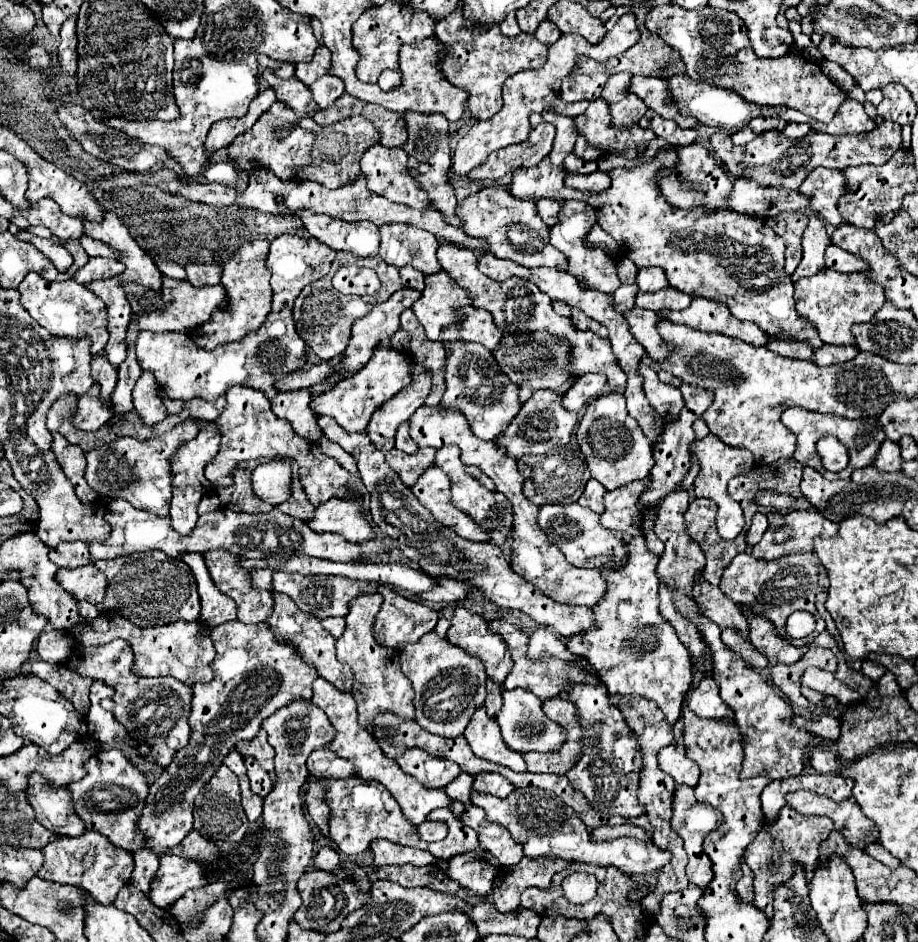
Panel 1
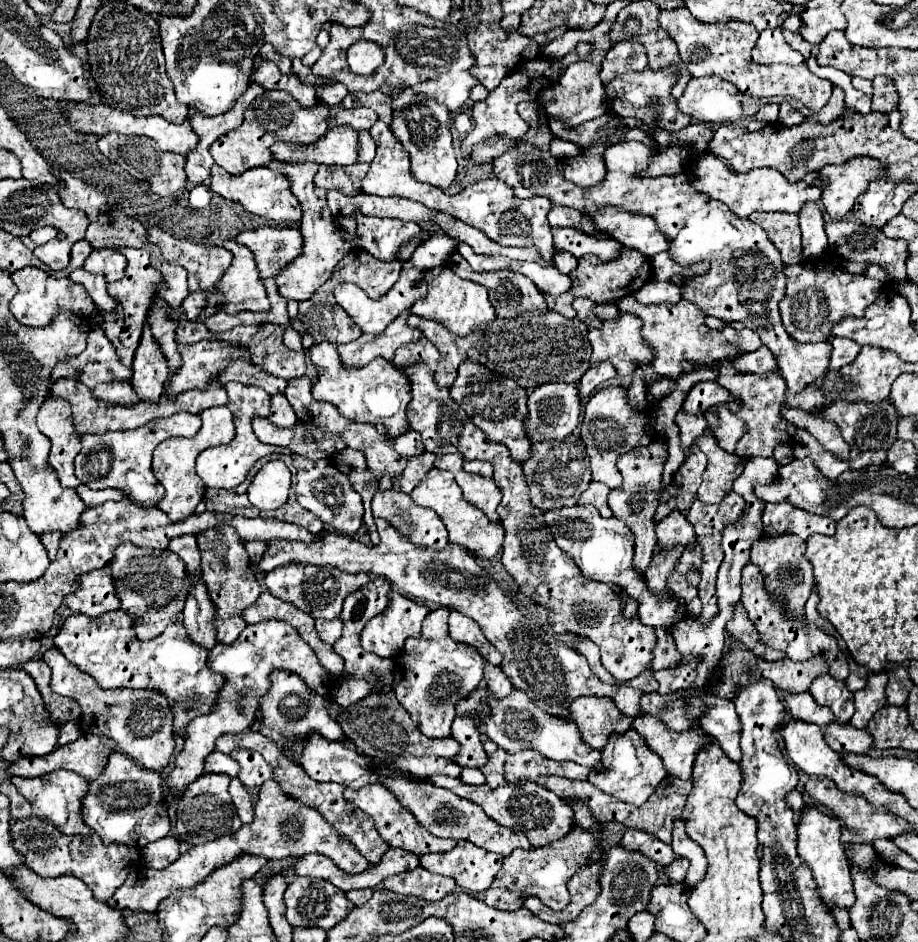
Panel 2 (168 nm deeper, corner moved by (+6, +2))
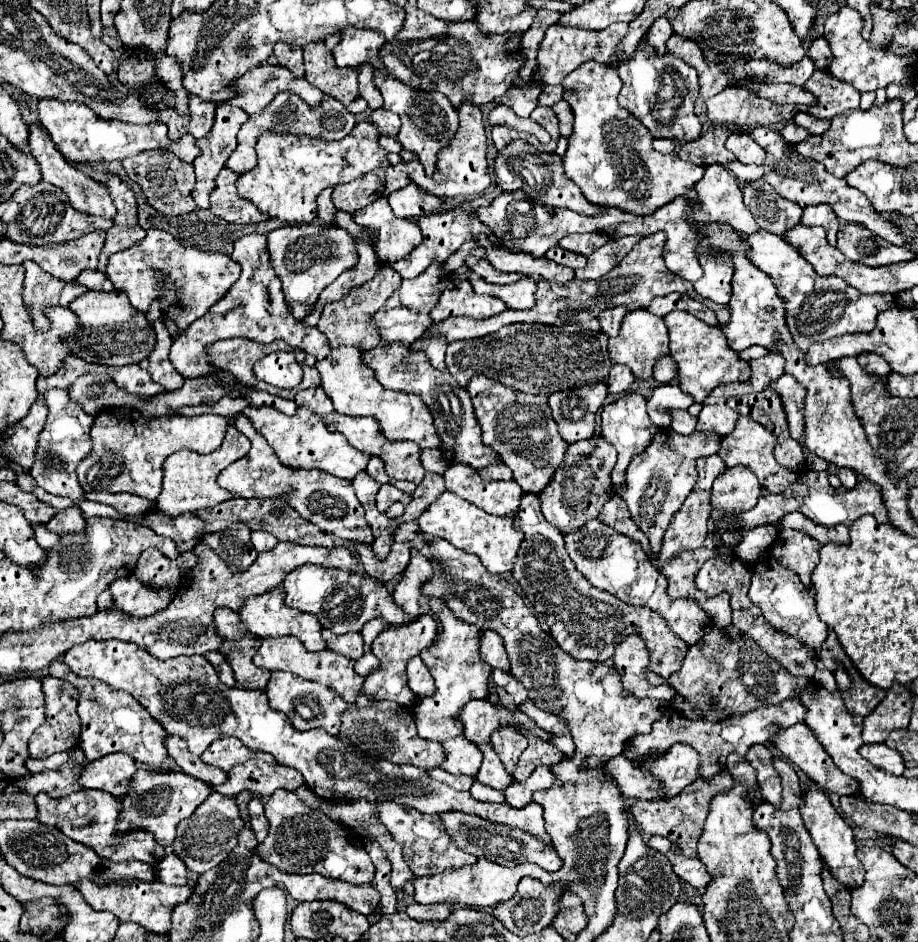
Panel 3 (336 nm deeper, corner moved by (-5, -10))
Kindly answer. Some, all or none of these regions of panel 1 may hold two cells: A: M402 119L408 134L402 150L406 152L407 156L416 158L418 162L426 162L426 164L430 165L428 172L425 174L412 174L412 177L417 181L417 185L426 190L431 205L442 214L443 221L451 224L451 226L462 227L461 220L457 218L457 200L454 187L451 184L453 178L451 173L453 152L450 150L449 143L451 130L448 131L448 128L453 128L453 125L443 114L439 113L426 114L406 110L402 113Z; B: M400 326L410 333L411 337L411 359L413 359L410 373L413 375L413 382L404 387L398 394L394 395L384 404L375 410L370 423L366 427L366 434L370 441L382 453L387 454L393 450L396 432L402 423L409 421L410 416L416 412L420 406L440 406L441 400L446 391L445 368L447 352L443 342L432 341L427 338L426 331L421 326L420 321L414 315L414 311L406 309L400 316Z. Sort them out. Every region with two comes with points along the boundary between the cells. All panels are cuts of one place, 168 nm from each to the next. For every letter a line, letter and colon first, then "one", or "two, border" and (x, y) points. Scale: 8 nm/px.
A: one
B: two, border (413, 362), (422, 364), (430, 373), (431, 385), (429, 393), (423, 402), (424, 404)

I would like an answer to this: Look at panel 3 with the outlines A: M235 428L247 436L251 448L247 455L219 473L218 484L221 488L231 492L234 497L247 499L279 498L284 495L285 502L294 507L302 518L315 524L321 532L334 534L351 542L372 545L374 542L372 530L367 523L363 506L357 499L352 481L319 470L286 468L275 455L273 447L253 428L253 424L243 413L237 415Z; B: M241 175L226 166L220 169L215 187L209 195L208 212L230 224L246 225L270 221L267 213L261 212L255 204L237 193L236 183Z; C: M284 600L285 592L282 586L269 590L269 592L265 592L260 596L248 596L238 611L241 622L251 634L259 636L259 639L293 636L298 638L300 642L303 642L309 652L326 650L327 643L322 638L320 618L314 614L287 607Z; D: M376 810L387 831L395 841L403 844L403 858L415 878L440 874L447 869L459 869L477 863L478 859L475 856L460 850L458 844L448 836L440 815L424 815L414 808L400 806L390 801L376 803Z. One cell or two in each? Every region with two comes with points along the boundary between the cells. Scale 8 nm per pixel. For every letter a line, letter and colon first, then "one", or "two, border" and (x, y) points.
A: one
B: one
C: one
D: one

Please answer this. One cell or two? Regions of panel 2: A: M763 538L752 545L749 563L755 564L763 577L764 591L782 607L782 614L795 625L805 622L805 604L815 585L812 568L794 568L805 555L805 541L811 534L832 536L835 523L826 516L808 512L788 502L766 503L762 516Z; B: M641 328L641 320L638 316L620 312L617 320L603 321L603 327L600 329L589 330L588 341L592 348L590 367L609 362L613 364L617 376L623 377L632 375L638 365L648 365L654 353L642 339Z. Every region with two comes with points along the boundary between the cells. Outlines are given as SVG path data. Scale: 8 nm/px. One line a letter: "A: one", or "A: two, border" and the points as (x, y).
A: two, border (763, 537), (792, 534), (804, 541)
B: one

